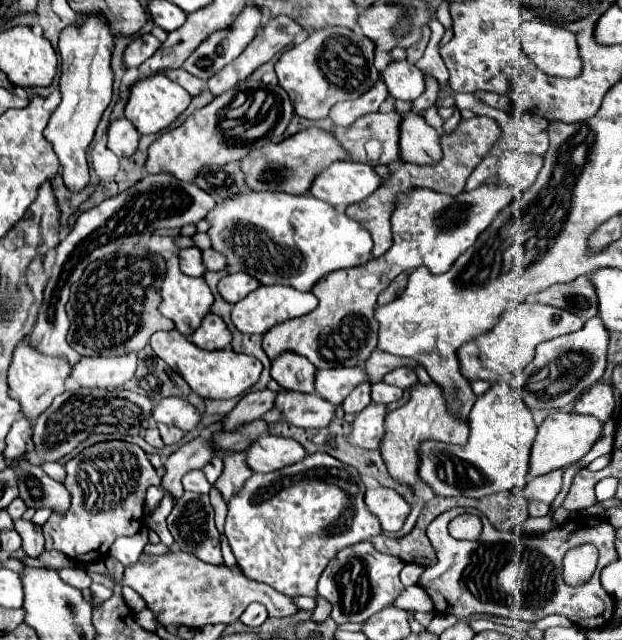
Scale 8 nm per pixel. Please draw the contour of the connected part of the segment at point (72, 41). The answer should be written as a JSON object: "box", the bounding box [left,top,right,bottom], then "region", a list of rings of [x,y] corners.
{"box":[44,16,114,192],"region":[[[86,16],[82,26],[68,26],[60,36],[60,56],[62,56],[62,76],[60,76],[60,94],[62,102],[56,112],[50,116],[44,130],[46,140],[52,144],[60,166],[62,180],[70,192],[80,192],[88,182],[88,162],[86,150],[94,138],[94,130],[102,118],[102,112],[108,108],[112,98],[112,68],[110,68],[110,48],[114,38],[108,24],[100,16]]]}

